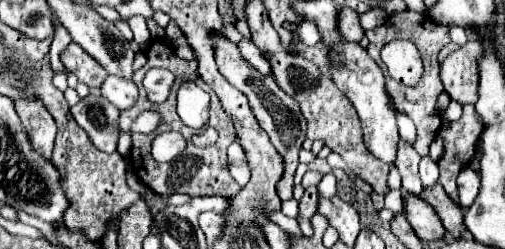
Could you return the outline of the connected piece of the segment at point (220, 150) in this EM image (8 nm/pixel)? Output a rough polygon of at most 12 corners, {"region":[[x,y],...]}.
{"region":[[212,96],[210,148],[158,164],[152,134],[132,134],[132,166],[156,194],[236,196],[226,148],[234,124]]}

